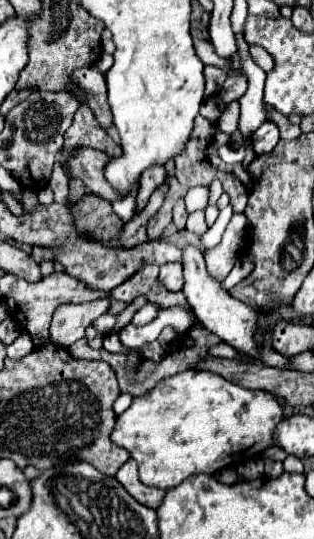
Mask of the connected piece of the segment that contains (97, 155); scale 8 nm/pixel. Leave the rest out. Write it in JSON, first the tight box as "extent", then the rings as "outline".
{"extent":[69,149,119,203],"outline":[[[77,149],[75,157],[69,161],[69,173],[79,177],[93,195],[113,203],[119,199],[119,193],[115,193],[111,185],[107,185],[107,179],[103,179],[103,165],[107,165],[107,161],[111,161],[111,157],[103,151]]]}

